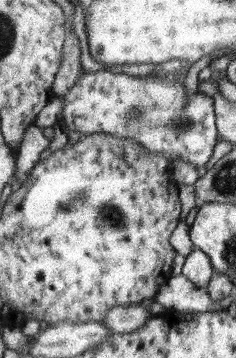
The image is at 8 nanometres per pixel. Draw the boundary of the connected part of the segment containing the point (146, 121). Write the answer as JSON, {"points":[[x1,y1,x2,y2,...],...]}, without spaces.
{"points":[[108,70,82,75,82,78,67,92,60,96,65,102,61,119,58,124,66,125,69,131,79,131,81,135,87,134,115,134,121,138,130,138,141,143,145,149,153,153,163,153,171,163,175,159,191,163,204,173,204,168,212,156,213,148,219,137,216,128,215,102,207,95,197,93,189,102,185,101,185,88,181,82,171,77,155,79,151,76,139,77,127,74,112,74]]}

